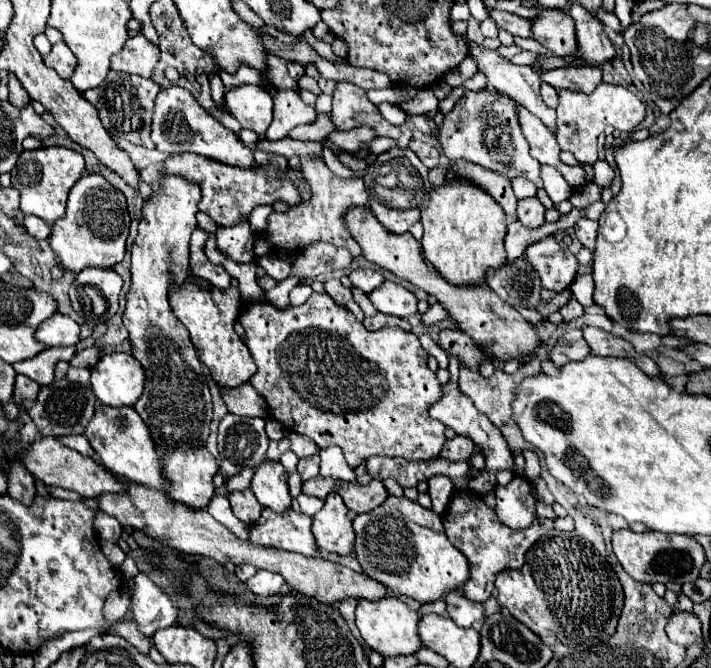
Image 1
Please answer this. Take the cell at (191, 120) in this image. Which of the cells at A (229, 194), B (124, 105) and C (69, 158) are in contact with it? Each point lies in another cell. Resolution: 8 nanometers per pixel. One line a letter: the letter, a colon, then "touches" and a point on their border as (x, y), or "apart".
A: touches (219, 161)
B: touches (152, 120)
C: apart

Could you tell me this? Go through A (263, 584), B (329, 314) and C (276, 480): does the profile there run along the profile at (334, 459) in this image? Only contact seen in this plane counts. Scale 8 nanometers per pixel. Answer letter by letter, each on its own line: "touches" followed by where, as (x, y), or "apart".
A: apart
B: touches (342, 454)
C: apart

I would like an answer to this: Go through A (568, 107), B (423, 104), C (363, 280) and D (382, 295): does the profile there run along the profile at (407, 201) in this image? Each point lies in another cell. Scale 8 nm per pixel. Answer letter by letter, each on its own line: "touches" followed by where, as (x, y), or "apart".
A: apart
B: apart
C: apart
D: apart

